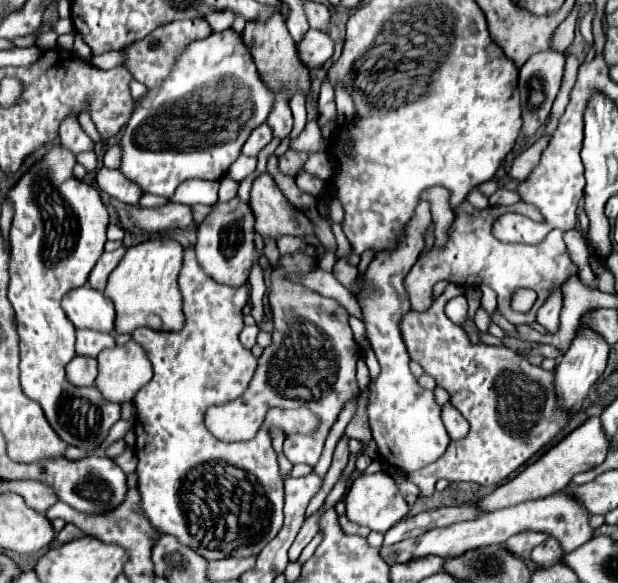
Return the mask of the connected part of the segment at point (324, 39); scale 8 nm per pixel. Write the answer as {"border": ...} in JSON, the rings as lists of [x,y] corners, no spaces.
{"border":[[[309,30],[299,44],[299,56],[305,66],[321,66],[325,64],[335,50],[335,40],[331,34],[321,30]]]}

